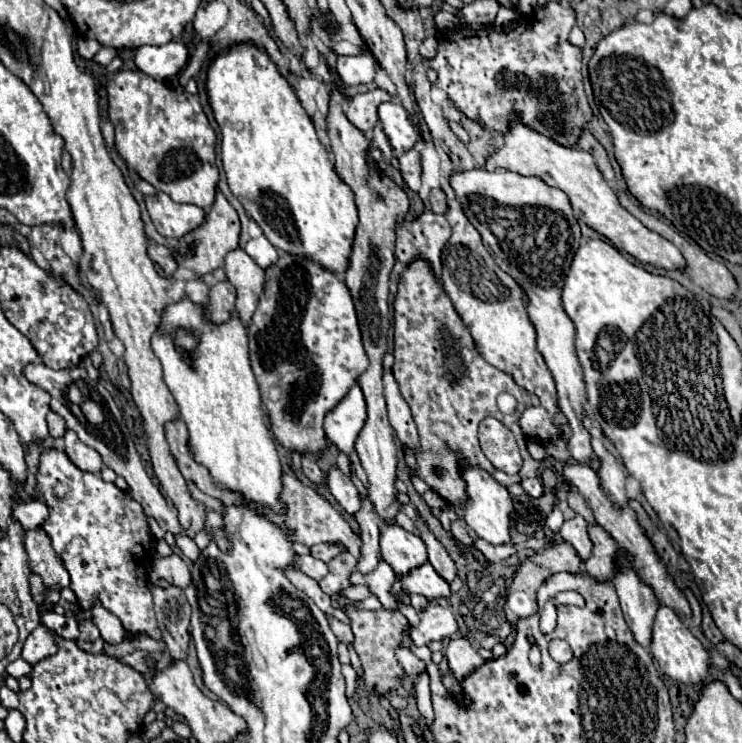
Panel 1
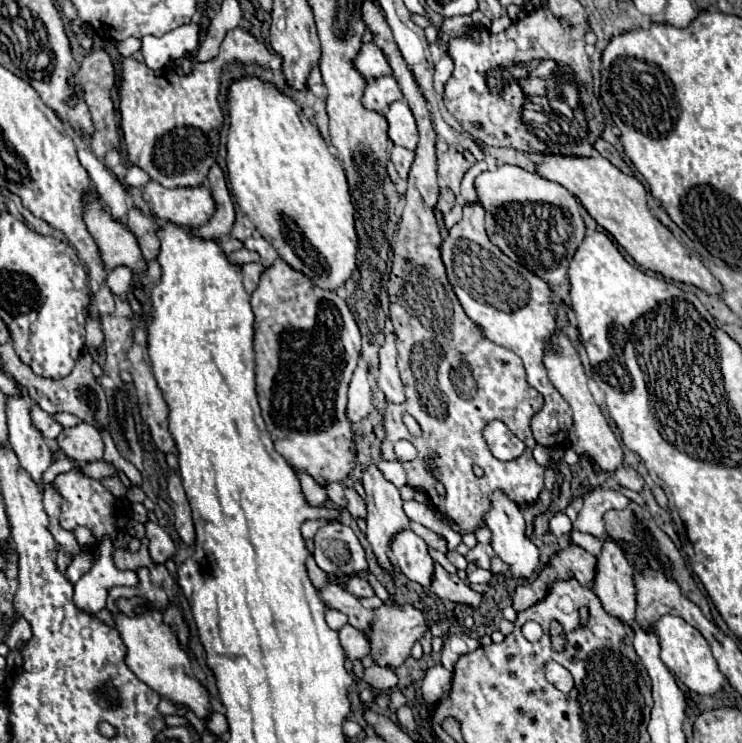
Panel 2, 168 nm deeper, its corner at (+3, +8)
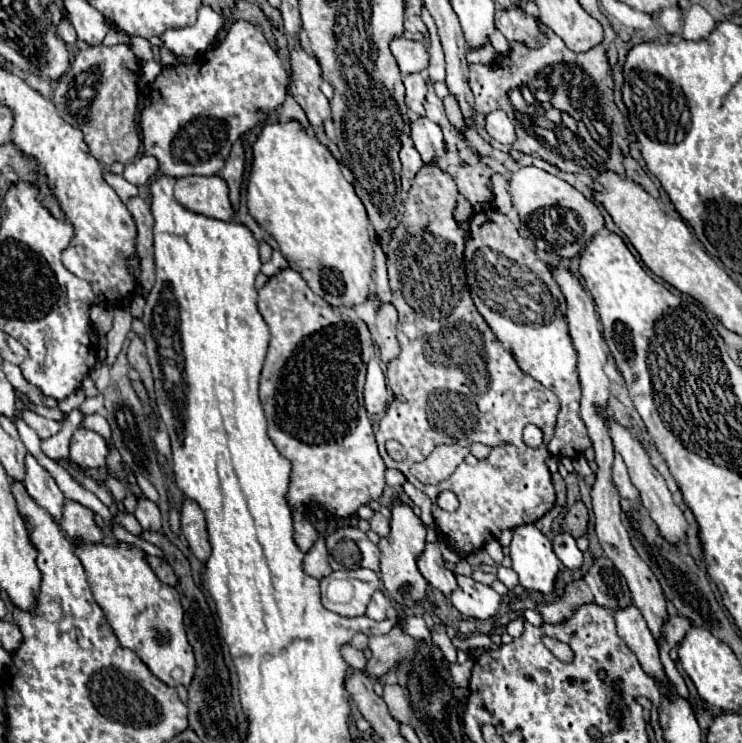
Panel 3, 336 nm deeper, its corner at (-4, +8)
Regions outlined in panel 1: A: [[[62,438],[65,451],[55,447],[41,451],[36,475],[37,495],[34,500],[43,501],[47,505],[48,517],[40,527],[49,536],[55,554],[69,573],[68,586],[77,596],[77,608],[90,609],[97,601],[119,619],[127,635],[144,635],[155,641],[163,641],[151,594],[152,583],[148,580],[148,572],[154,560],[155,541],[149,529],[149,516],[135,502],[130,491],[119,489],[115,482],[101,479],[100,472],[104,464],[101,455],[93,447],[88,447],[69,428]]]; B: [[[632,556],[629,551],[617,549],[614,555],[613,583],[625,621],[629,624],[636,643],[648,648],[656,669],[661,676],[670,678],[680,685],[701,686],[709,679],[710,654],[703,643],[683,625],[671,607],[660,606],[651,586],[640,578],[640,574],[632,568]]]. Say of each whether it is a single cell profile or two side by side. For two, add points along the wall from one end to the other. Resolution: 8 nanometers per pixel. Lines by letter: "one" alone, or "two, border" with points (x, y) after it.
A: two, border (65, 451), (66, 456), (75, 465), (83, 470), (99, 475)
B: two, border (660, 606), (652, 618), (648, 648)

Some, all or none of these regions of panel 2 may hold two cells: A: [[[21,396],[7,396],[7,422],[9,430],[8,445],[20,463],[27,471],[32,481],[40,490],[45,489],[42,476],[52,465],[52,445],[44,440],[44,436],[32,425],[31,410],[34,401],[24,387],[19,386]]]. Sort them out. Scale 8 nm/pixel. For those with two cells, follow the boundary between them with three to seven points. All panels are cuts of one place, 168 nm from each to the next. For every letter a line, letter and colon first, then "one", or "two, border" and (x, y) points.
A: one

